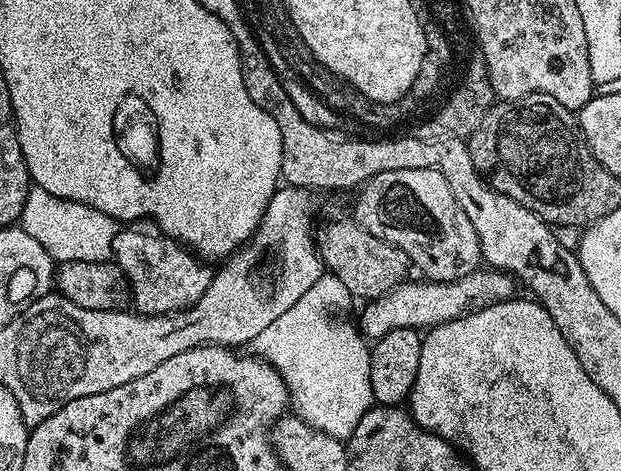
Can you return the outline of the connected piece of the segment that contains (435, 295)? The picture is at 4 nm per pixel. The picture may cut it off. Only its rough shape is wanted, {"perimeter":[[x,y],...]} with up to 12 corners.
{"perimeter":[[481,266],[454,282],[399,284],[363,305],[369,341],[435,328],[511,300],[517,281]]}

